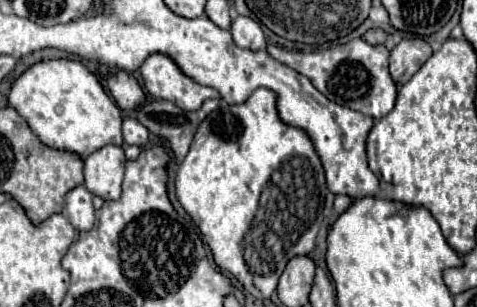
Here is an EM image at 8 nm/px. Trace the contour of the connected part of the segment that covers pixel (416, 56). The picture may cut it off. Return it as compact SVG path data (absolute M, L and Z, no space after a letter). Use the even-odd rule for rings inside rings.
M410 37L402 39L392 51L390 51L390 75L398 85L404 85L432 55L432 47L420 39Z

